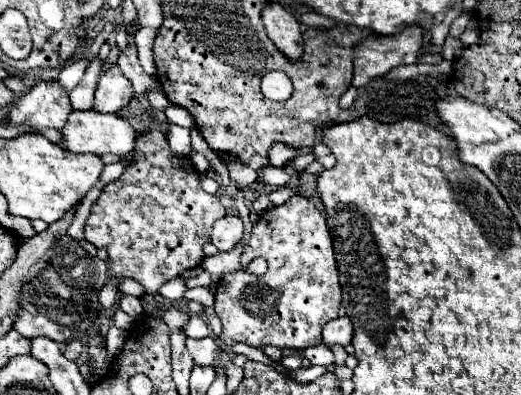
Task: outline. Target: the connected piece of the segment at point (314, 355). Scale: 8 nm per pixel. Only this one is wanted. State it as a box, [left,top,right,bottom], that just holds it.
[302,345,334,367]

